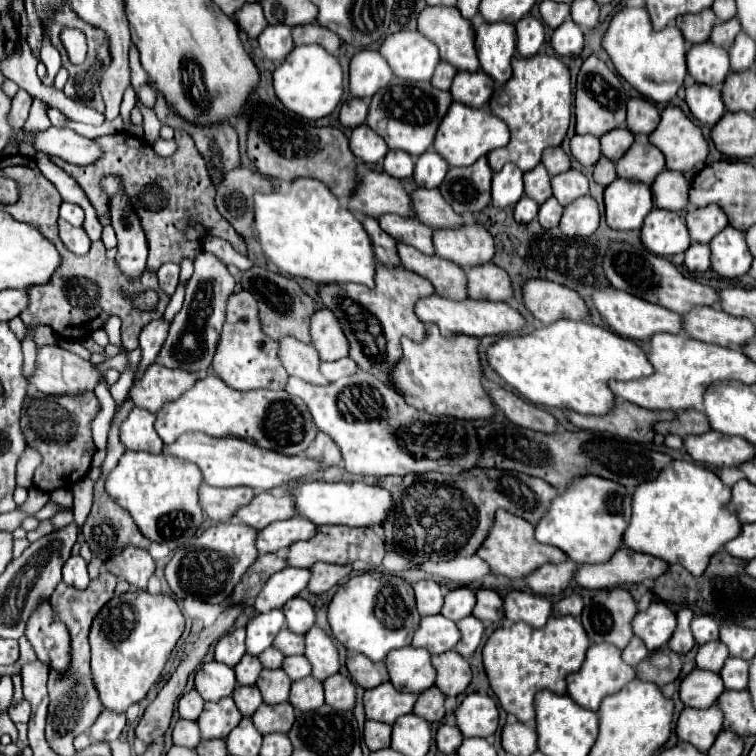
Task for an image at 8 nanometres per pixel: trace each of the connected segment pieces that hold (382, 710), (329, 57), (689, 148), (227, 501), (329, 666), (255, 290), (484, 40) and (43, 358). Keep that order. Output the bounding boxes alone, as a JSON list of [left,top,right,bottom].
[[365,682,417,724],[273,44,343,120],[649,106,709,170],[199,484,253,522],[305,626,339,680],[241,266,315,342],[475,22,515,84],[29,346,99,394]]

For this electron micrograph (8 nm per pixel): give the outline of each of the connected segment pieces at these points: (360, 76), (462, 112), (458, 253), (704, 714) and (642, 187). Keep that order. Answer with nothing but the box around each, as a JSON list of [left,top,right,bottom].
[[349,48,391,98],[435,102,509,166],[433,224,495,266],[677,704,723,752],[605,178,653,230]]

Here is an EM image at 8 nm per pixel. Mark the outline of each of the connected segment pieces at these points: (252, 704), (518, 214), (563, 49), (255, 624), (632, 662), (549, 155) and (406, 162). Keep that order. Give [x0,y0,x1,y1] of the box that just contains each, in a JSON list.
[[233,686,263,716],[515,196,539,224],[551,18,583,56],[247,608,285,656],[623,638,649,668],[541,146,571,176],[385,150,413,180]]

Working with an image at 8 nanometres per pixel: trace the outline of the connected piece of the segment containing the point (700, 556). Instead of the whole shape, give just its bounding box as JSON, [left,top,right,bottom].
[623,460,739,576]

